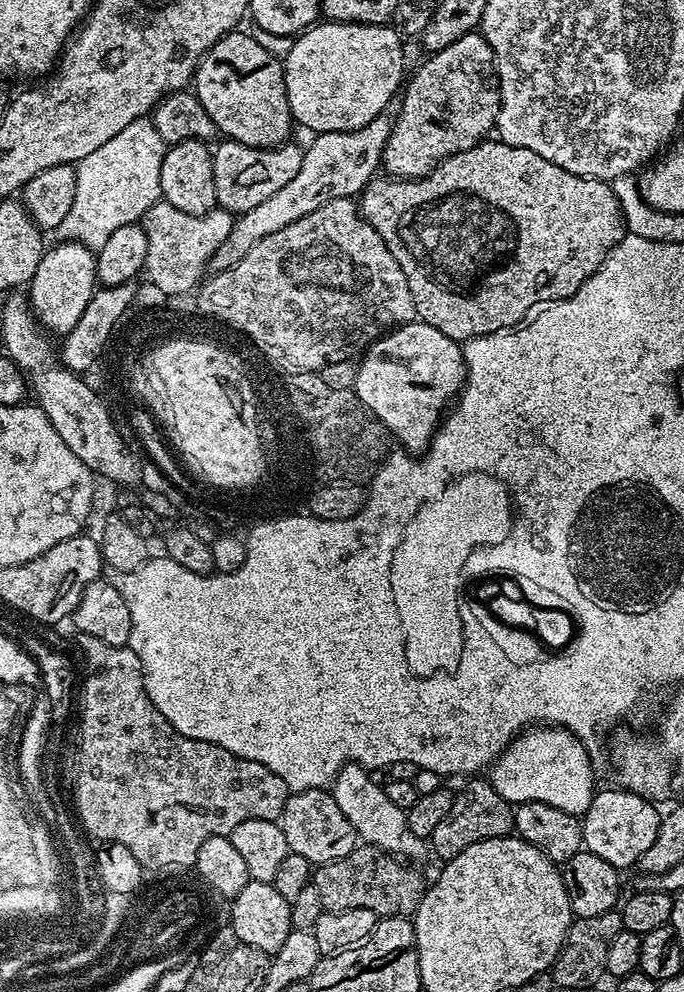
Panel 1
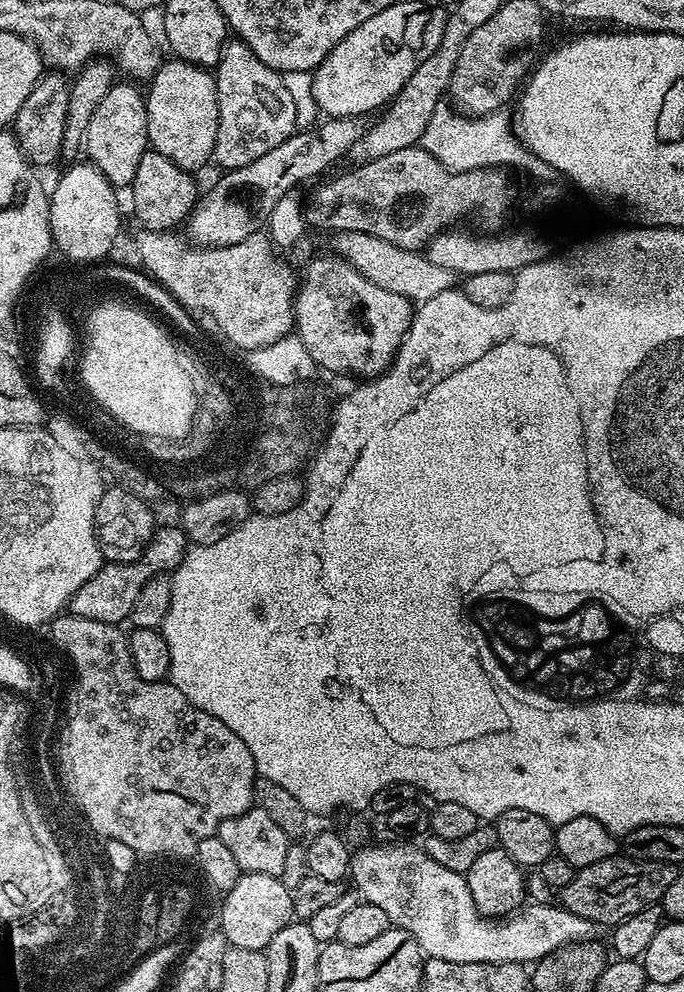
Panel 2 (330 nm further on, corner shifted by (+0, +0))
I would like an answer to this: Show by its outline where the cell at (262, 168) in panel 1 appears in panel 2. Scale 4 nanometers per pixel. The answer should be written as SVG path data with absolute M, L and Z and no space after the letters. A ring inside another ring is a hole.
M235 38L229 39L220 55L220 62L214 69L214 75L218 94L218 138L214 142L212 155L215 163L221 164L221 169L250 166L250 162L262 158L262 154L270 154L274 146L282 146L282 142L286 142L286 138L297 131L294 98L290 90L286 90L283 75L266 66L266 62L262 62L262 58L258 58L258 54L250 50L250 46Z

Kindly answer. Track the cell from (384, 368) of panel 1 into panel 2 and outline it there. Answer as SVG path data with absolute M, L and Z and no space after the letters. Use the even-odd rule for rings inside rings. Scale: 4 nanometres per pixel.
M327 254L328 256L316 256L313 258L312 261L309 262L308 265L305 266L304 272L302 268L302 275L299 277L298 280L298 287L296 289L296 307L294 309L294 332L295 335L298 337L298 344L299 347L302 349L304 347L304 352L306 355L309 356L310 359L313 360L314 363L317 364L320 368L325 368L328 372L341 372L344 376L364 376L360 378L375 378L381 376L383 372L392 364L392 360L396 357L396 351L400 349L400 343L404 340L404 335L408 332L409 326L412 324L412 317L414 315L414 305L411 300L407 300L406 298L402 298L402 294L393 294L391 290L382 290L382 286L374 286L374 282L370 282L370 278L366 278L362 274L358 274L358 270L354 270L352 267L346 263L346 261L340 259L339 256L335 254Z

